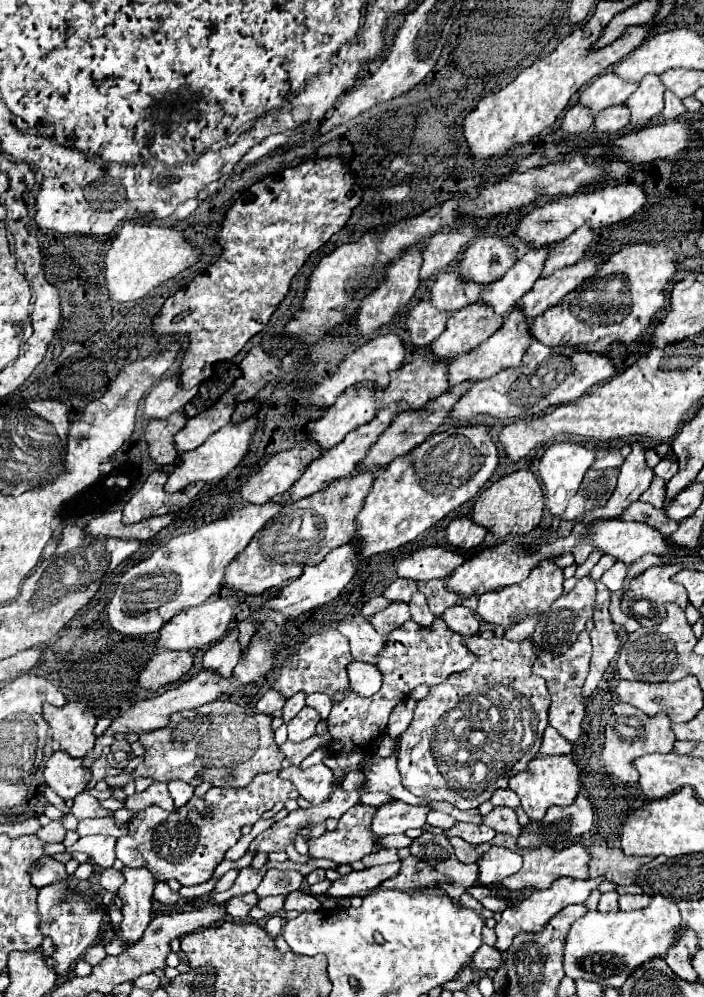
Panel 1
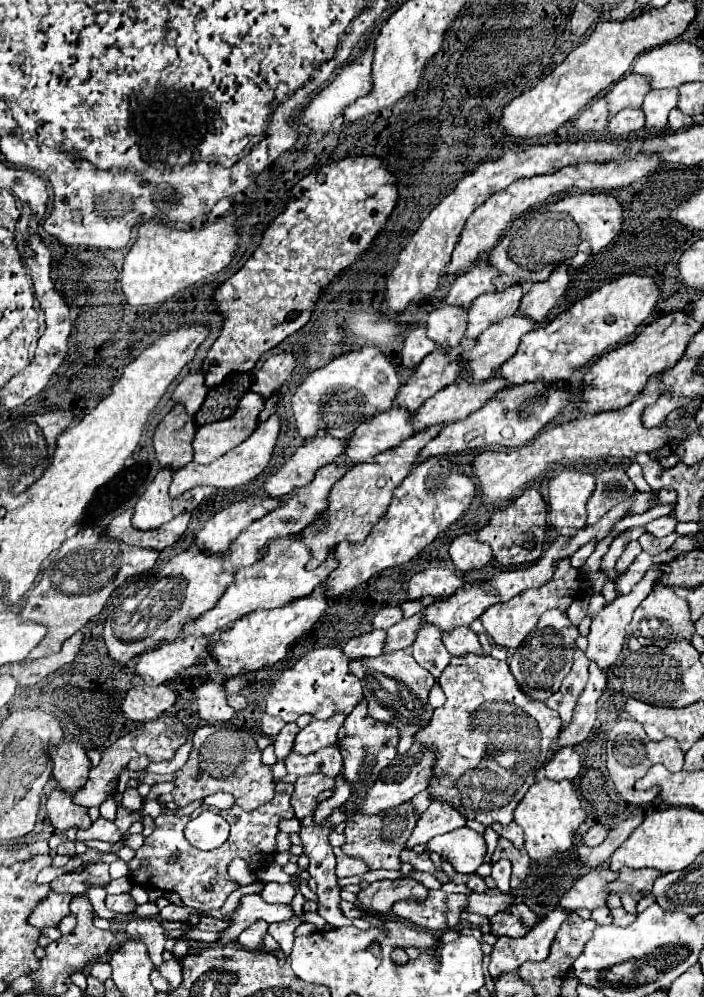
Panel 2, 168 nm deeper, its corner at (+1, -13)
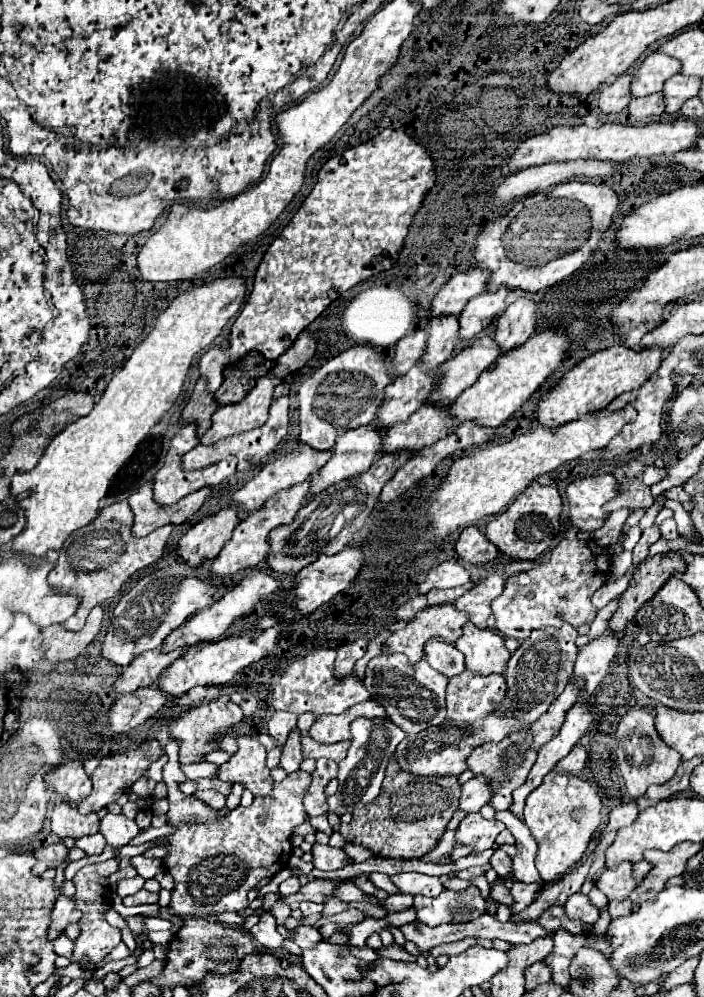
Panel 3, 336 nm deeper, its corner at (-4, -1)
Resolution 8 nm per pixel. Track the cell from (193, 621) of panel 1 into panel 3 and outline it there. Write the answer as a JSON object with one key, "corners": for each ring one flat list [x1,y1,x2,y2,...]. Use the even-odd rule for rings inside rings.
{"corners":[[160,650,144,652,138,658,134,658,130,666,124,668,120,678,114,682,112,690,116,692,116,696,122,696,122,694,132,694,142,686,152,686,156,678,162,674,162,670,180,656,182,650,174,650,168,654,162,654]]}

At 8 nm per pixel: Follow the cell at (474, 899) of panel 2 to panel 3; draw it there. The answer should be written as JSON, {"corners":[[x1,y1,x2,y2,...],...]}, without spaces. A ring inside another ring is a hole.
{"corners":[[514,882,510,894,514,898,514,906,510,908,512,912,520,912,526,906,530,906,538,894,538,890,542,888,542,884,522,884,522,882]]}

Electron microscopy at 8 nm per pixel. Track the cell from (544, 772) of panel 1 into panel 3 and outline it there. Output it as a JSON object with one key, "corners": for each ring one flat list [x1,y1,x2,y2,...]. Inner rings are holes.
{"corners":[[550,772,544,778,544,782,528,796,524,808,524,822,532,830,532,836,538,842,536,868,546,884,568,874,568,870,576,866,578,860,584,856,588,842,592,840,594,832,600,826,602,820,600,810,602,810,602,798,596,798,596,788,592,788,586,780,580,780,570,772,562,774]]}

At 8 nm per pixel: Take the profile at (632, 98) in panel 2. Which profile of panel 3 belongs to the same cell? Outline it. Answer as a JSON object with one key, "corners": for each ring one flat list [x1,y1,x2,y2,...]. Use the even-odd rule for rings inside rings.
{"corners":[[662,52,648,54,636,72,636,82,632,82,634,96,648,96,664,90,664,82,680,72,680,60,666,56]]}

